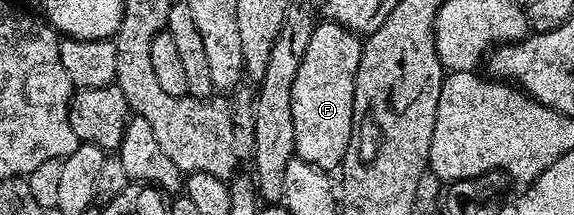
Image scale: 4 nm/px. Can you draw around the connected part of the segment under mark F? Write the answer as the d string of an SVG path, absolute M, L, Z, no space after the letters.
M332 21L324 22L318 22L314 26L311 41L307 41L307 53L303 53L303 61L299 65L299 71L295 73L294 84L291 85L291 121L295 123L296 158L307 161L326 173L333 173L340 168L347 145L351 141L355 77L363 43L354 32L343 25Z

